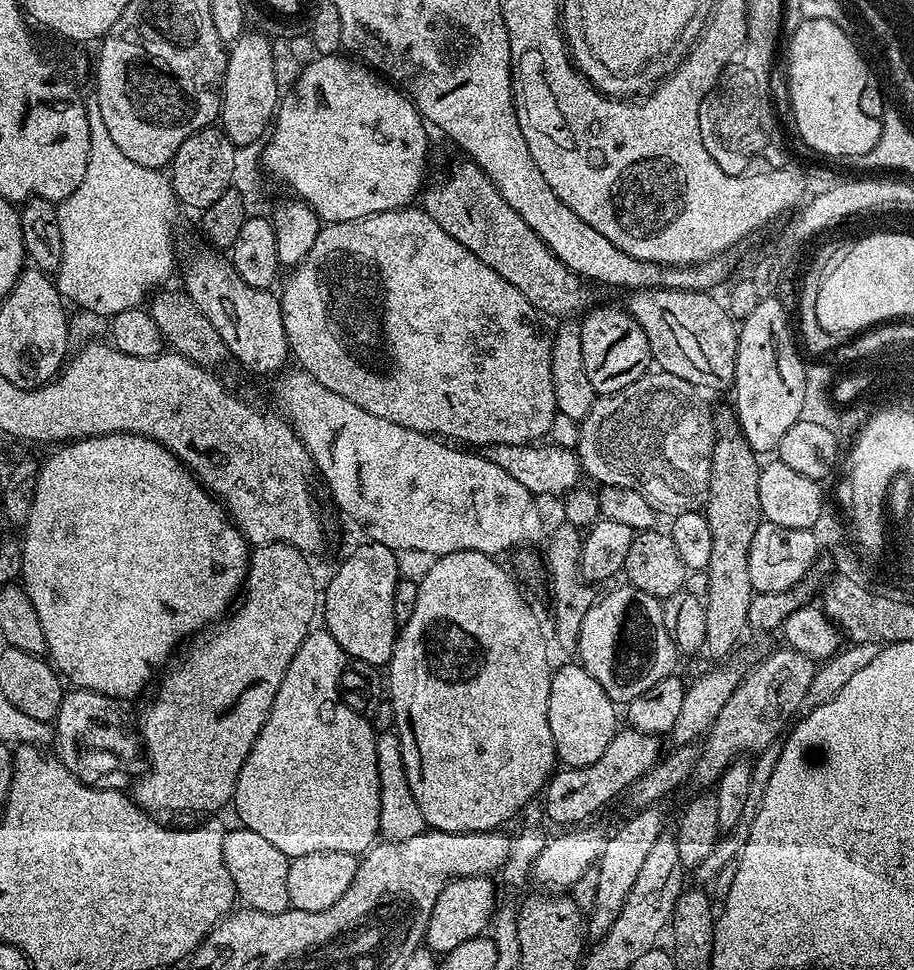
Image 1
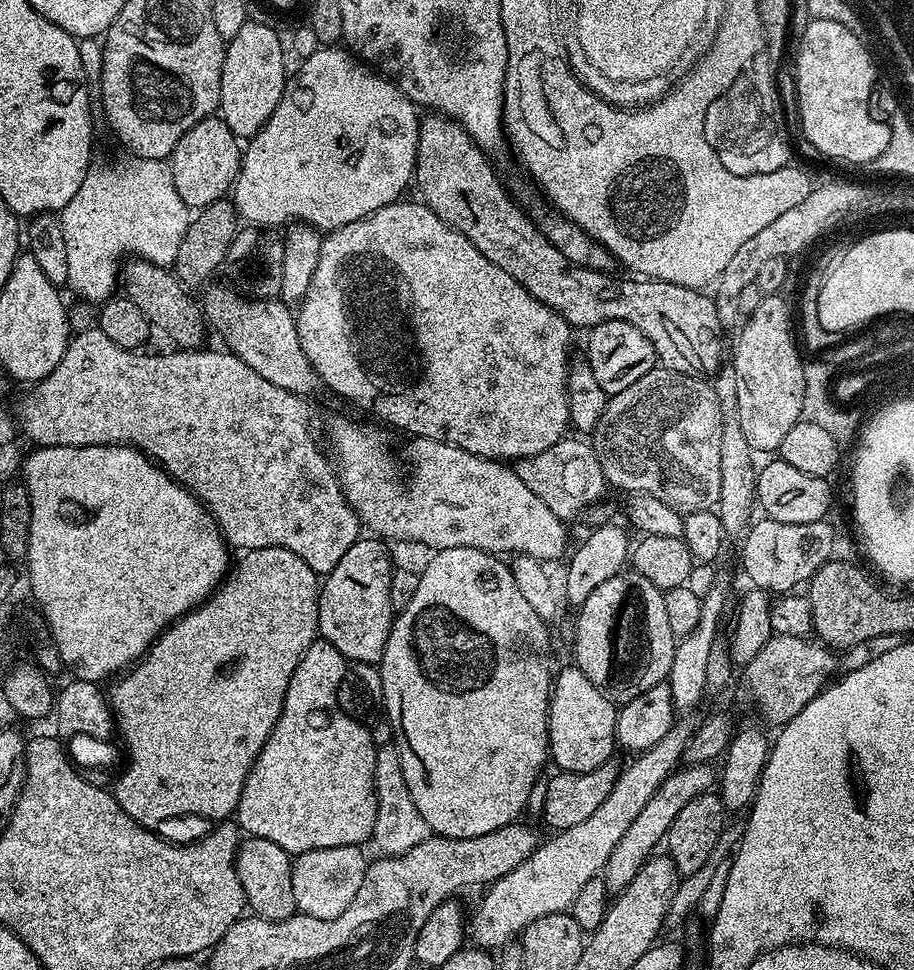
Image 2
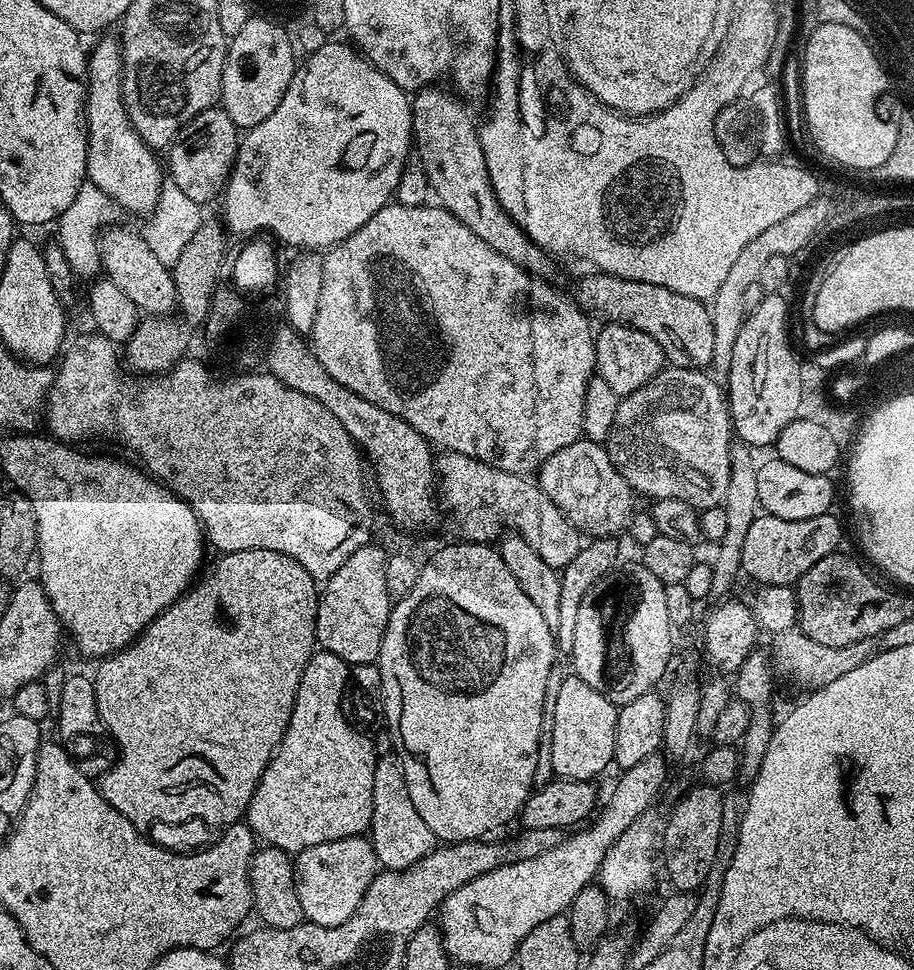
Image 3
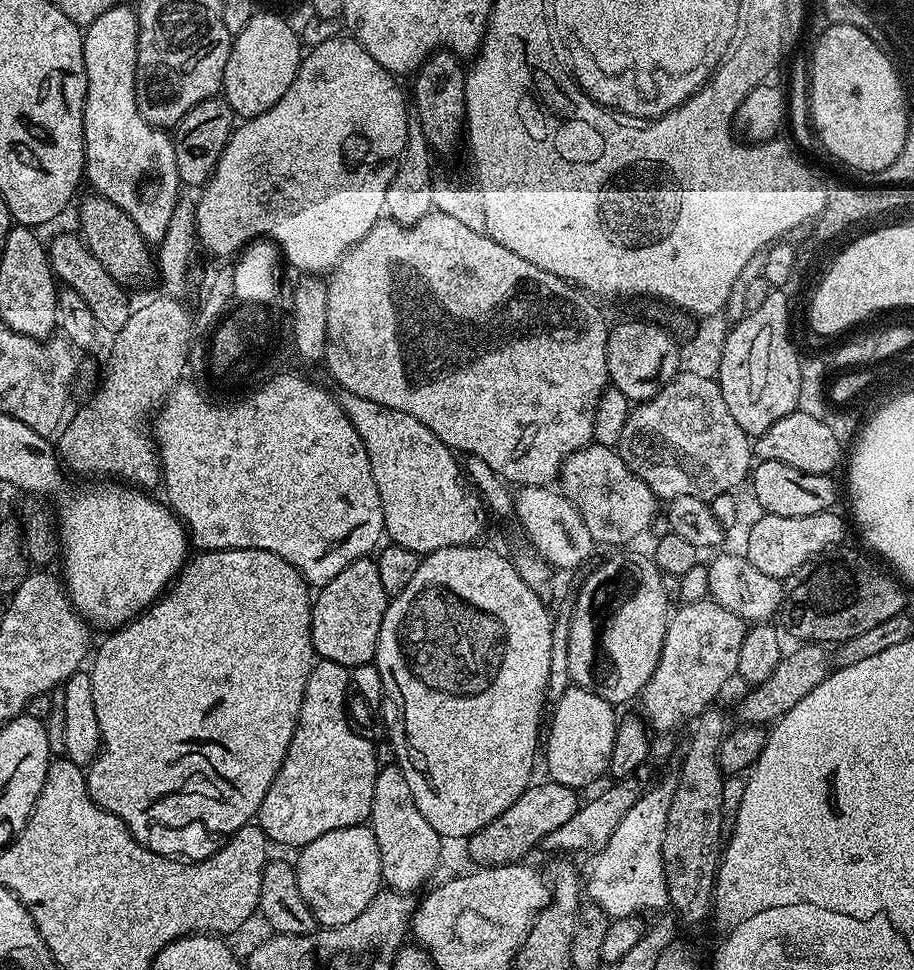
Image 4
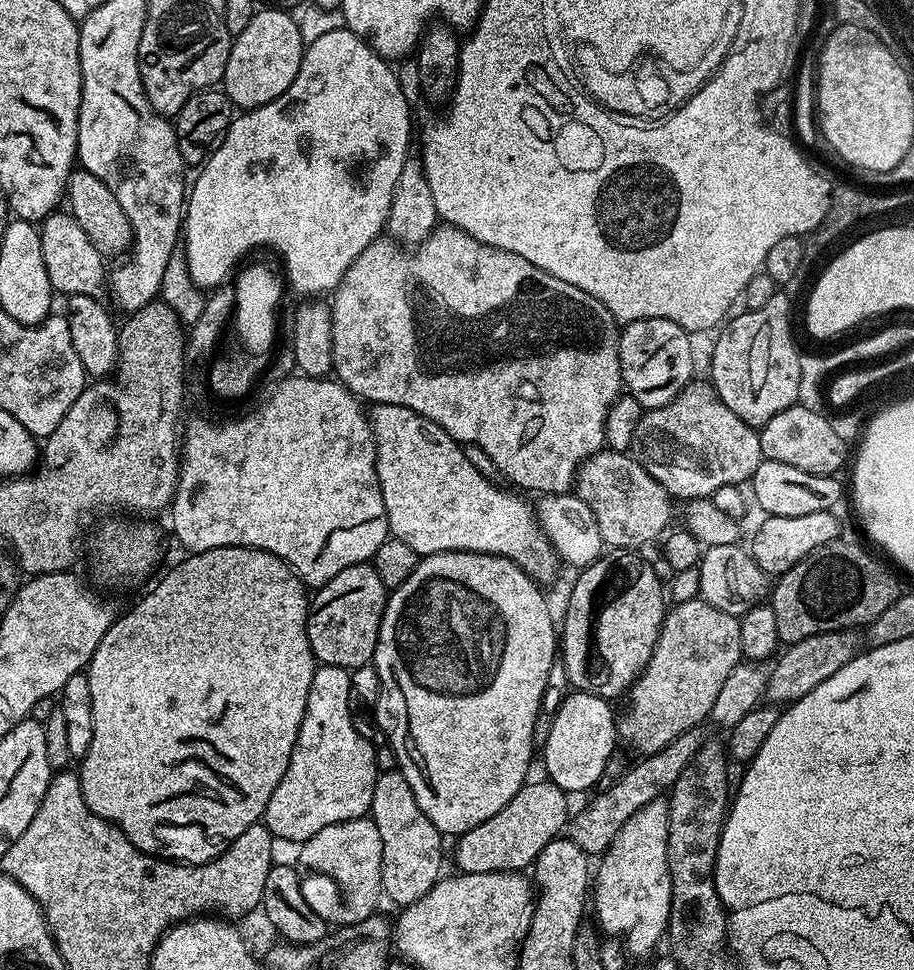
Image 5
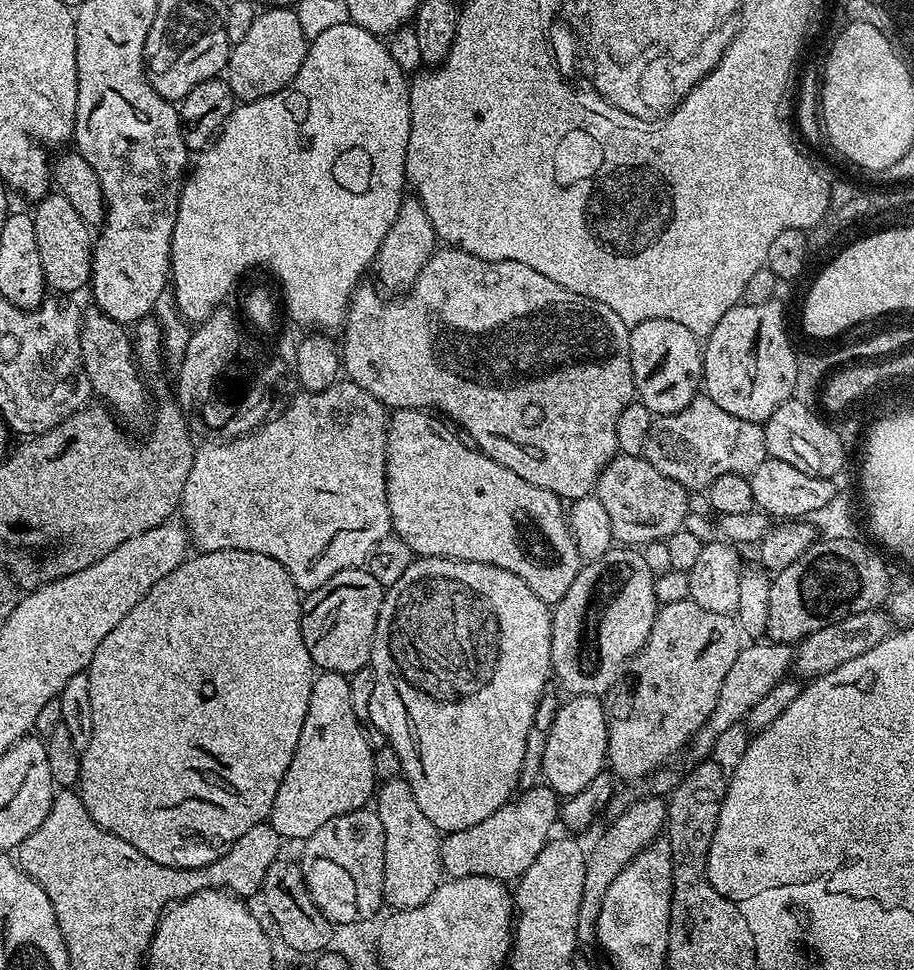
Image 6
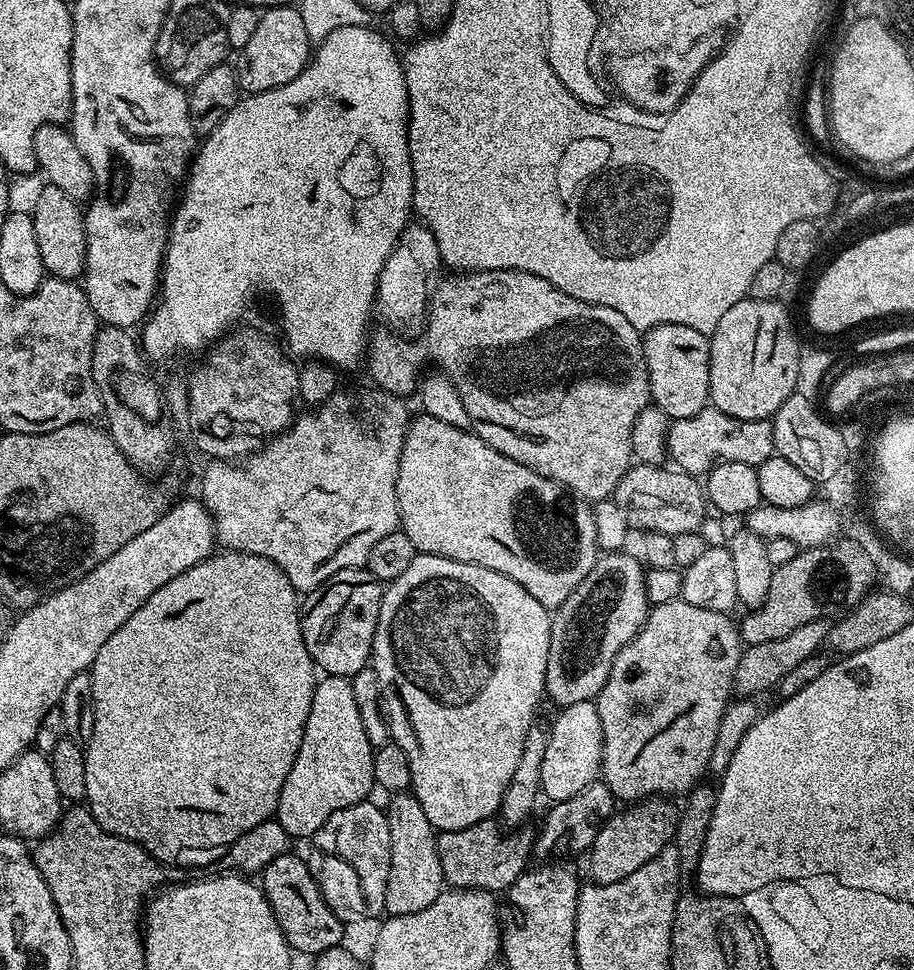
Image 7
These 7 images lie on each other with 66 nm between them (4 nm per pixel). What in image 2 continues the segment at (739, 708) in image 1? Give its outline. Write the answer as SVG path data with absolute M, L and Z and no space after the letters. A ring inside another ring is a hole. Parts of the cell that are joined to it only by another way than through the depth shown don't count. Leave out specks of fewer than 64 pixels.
M773 634L754 654L750 663L743 665L744 688L752 704L775 726L783 726L794 718L811 700L828 687L837 675L838 660L833 649L803 636ZM837 668L837 672L836 672ZM836 672L836 673L835 673ZM833 675L833 676L832 676ZM832 676L832 677L831 677Z

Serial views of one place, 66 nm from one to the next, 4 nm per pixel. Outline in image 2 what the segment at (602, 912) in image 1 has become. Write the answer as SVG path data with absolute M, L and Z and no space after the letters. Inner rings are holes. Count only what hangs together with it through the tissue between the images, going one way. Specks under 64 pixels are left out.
M715 763L690 764L677 767L676 771L669 774L662 786L655 791L654 797L646 804L645 809L634 818L630 827L623 834L622 839L615 846L614 851L607 859L607 866L604 868L602 878L609 891L620 892L630 882L638 870L644 865L645 861L653 855L654 849L660 842L667 837L668 830L674 818L695 796L701 792L711 792L718 784L718 768Z

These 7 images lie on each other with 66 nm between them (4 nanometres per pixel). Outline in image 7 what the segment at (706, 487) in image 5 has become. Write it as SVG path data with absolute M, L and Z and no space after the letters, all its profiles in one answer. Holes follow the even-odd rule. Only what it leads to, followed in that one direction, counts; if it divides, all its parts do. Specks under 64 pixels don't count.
M711 406L703 408L701 412L690 418L672 420L668 425L667 459L679 471L688 472L697 478L703 477L715 464L720 464L723 460L726 462L746 462L759 466L762 462L766 462L766 458L773 456L775 451L772 425L768 420L739 420L733 416L727 416L724 412L719 412Z

